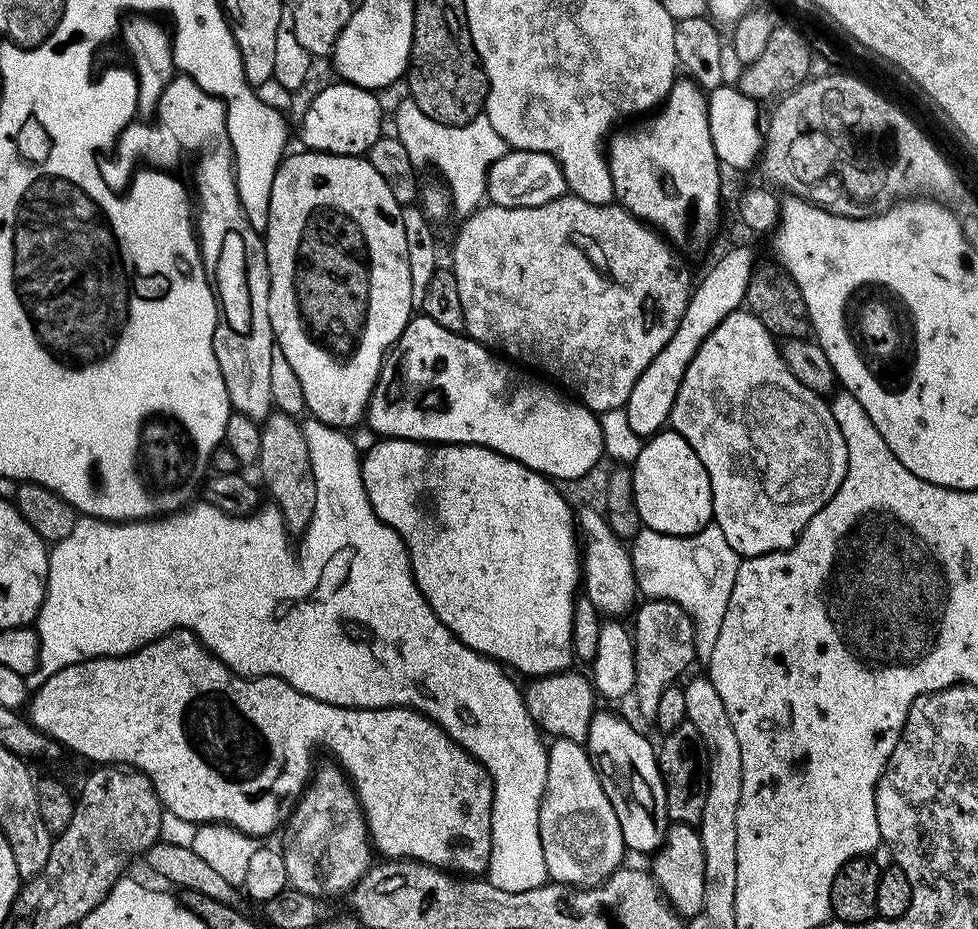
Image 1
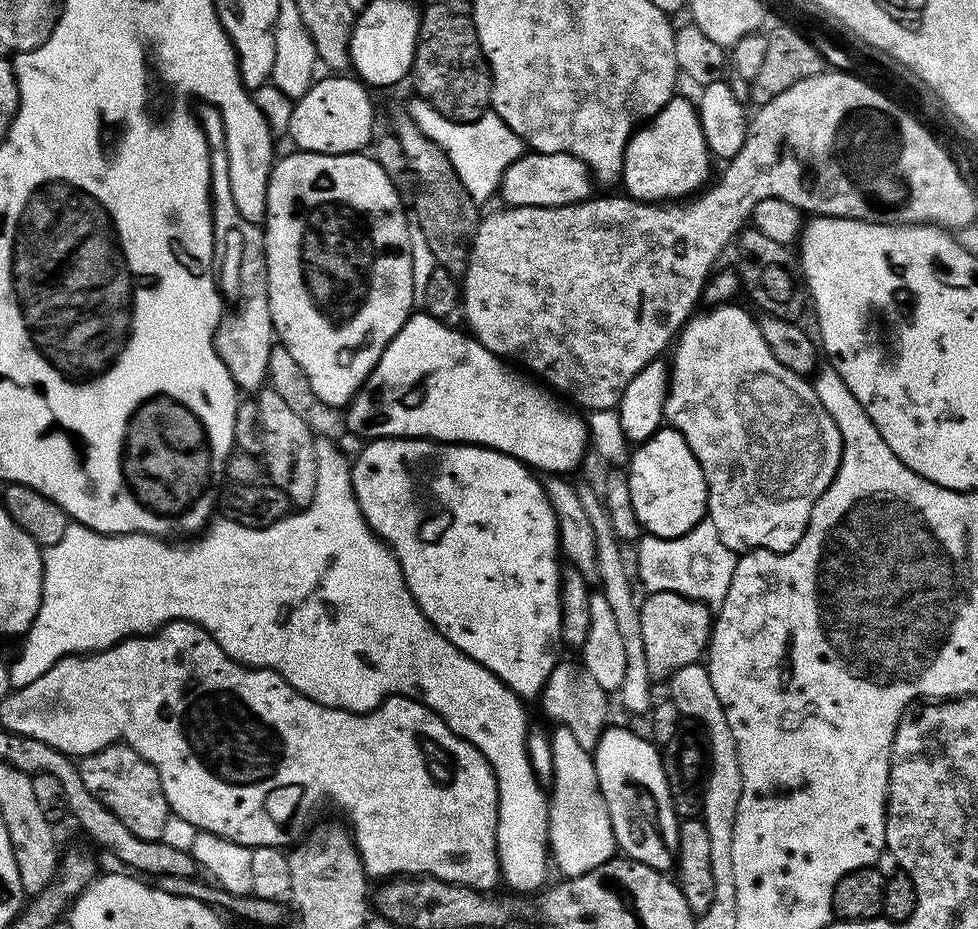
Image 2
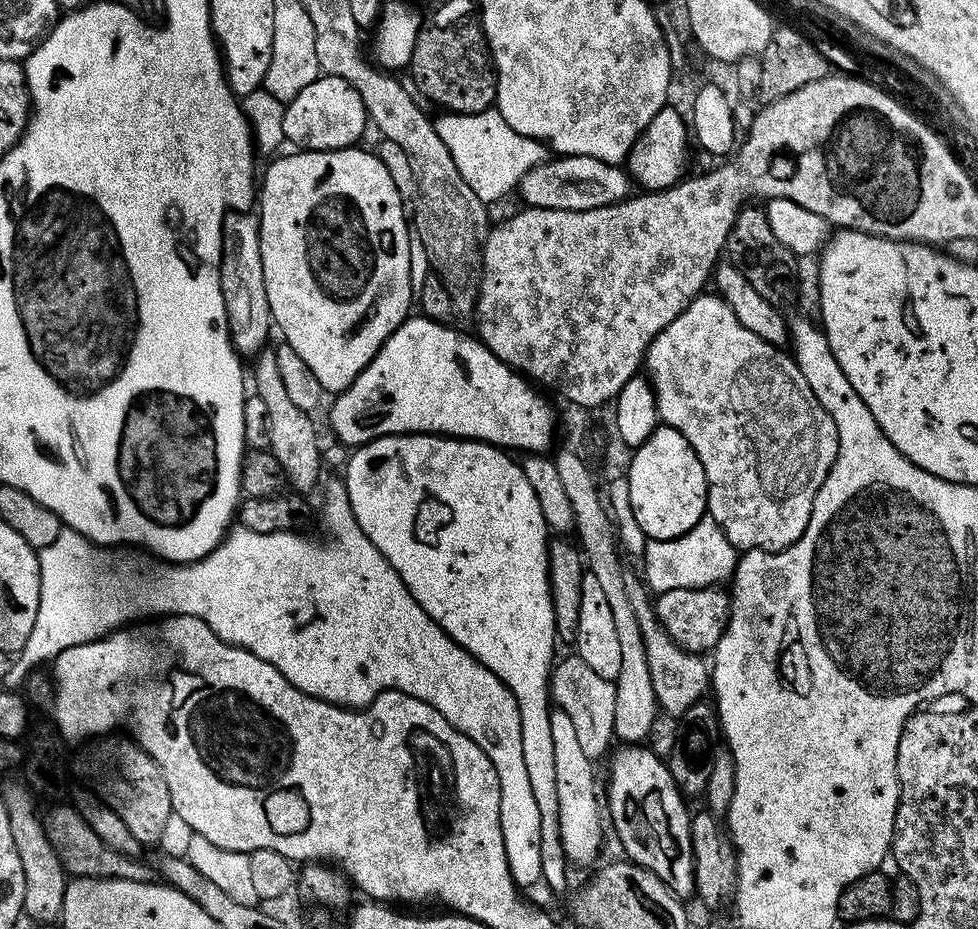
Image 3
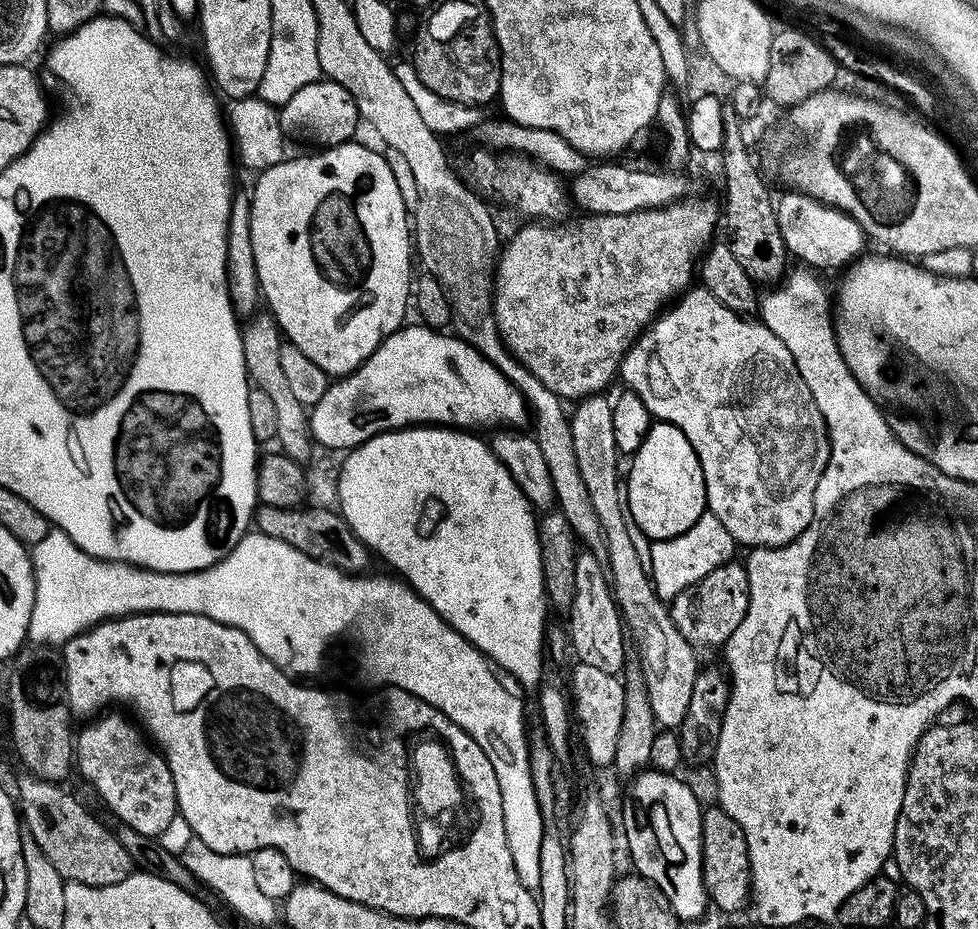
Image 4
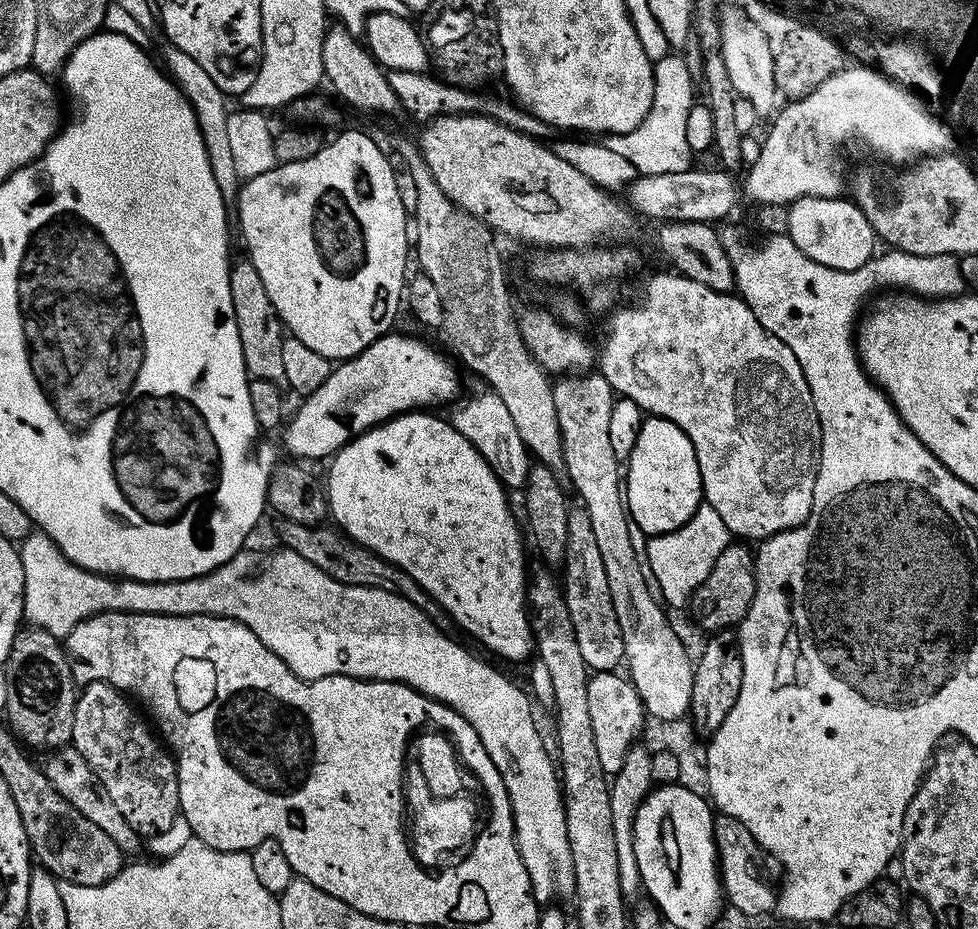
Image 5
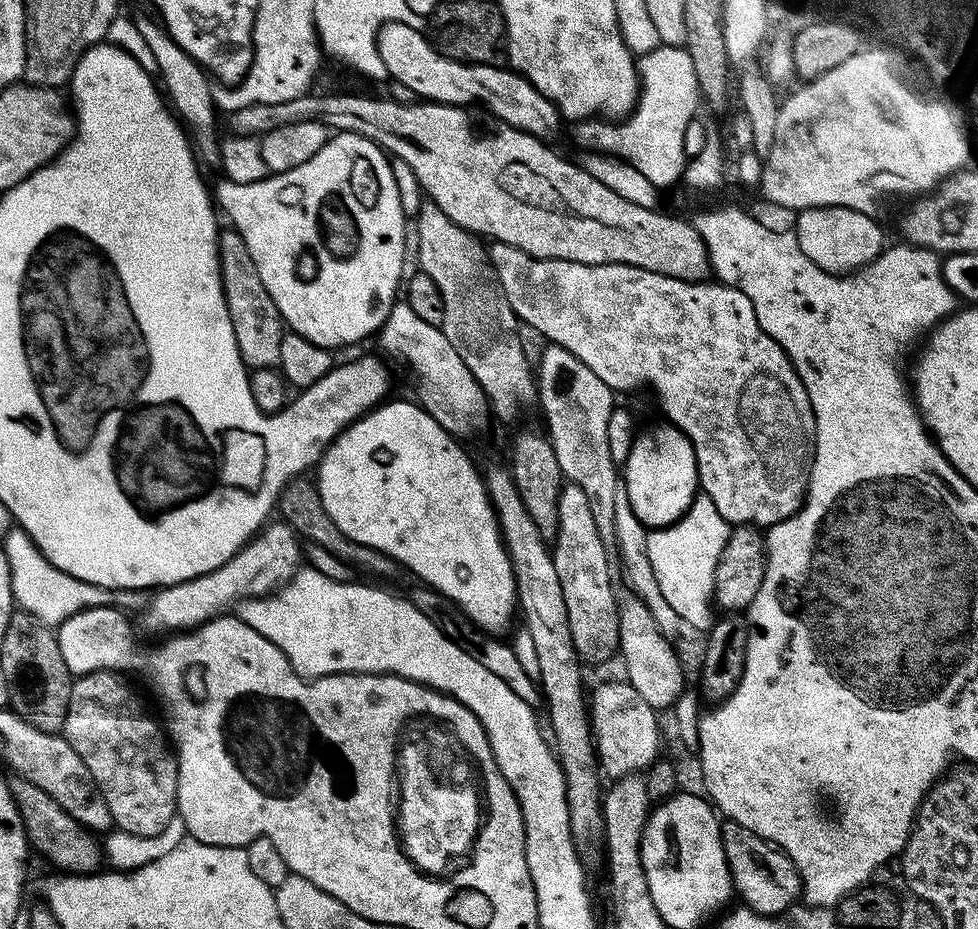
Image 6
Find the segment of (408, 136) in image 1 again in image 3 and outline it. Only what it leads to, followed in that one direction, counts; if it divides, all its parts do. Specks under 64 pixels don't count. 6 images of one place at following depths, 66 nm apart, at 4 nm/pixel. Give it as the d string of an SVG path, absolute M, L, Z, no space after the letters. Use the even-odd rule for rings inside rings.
M487 108L478 114L443 113L435 119L438 136L446 143L450 156L454 158L458 172L467 185L485 204L496 202L517 189L521 178L535 165L544 164L550 158L550 150L540 140L520 135L495 108Z

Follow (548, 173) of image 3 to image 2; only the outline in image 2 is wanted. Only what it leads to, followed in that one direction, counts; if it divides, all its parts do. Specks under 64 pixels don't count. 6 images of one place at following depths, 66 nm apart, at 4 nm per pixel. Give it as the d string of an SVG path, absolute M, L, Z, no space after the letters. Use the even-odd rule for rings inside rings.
M525 151L522 156L517 158L511 165L505 167L504 173L498 189L498 196L504 199L505 205L521 208L522 206L566 206L567 204L577 204L589 199L593 195L594 177L587 164L574 158L565 152L534 152Z

